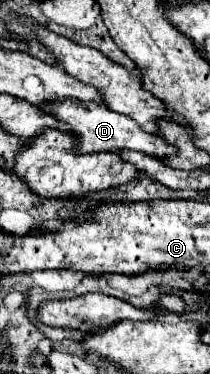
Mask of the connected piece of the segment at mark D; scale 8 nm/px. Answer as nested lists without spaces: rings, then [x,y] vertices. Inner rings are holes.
[[[66,99],[62,103],[44,105],[42,109],[56,115],[58,121],[62,121],[62,123],[66,123],[74,129],[76,139],[80,141],[80,151],[82,153],[118,153],[118,151],[130,149],[130,151],[140,151],[140,153],[146,153],[146,155],[154,155],[158,159],[172,157],[172,155],[178,153],[178,147],[172,147],[160,135],[148,135],[126,115],[110,111],[108,107],[98,105],[98,103],[82,103],[82,101]]]

